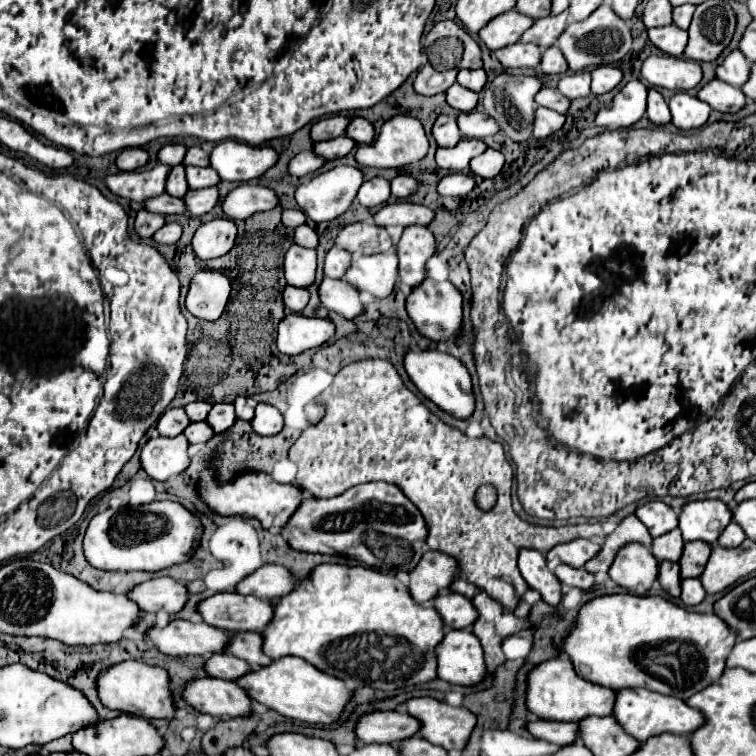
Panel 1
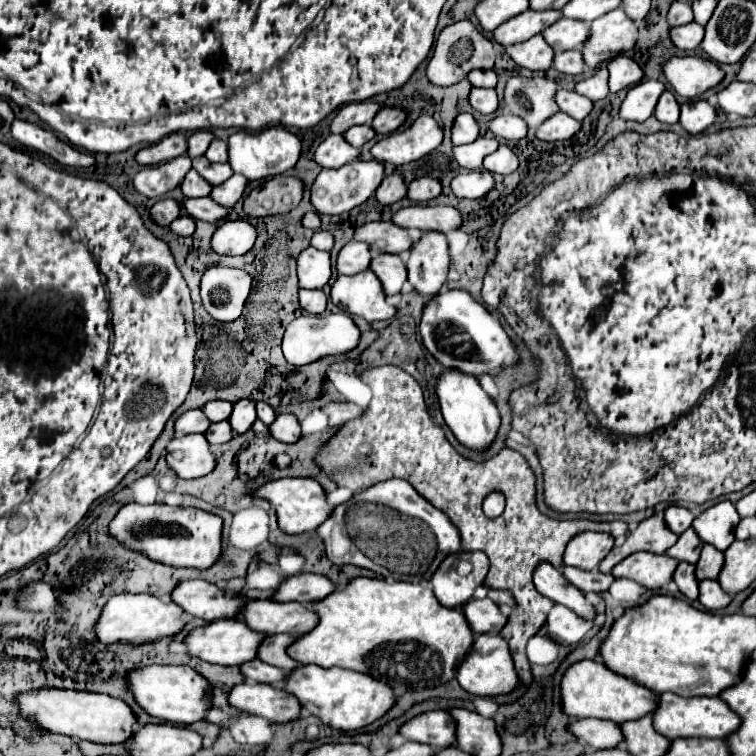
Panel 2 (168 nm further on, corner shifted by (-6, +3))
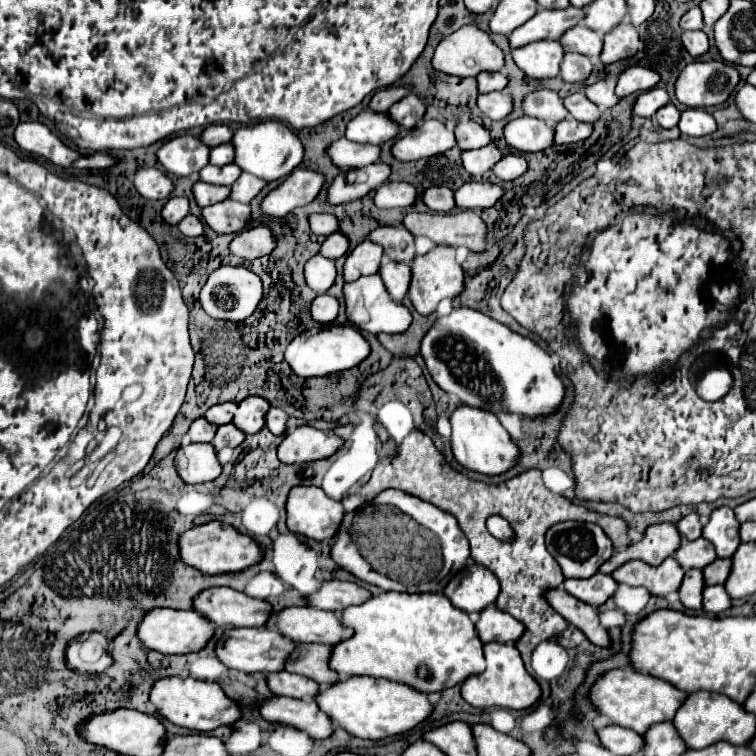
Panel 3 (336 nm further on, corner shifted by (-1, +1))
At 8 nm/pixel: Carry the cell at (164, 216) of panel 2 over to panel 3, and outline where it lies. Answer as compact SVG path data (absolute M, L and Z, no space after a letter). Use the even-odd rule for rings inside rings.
M172 197L162 209L162 217L170 225L178 225L190 213L190 201L186 197Z

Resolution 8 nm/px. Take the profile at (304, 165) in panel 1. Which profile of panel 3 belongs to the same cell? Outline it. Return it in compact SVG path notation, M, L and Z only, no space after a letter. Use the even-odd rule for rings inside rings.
M342 137L330 145L328 155L342 169L356 169L356 167L366 167L370 163L376 163L380 159L380 151L382 151L380 145L354 143Z

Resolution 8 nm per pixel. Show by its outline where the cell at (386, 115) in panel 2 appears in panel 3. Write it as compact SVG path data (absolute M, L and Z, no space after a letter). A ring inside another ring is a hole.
M416 93L406 95L402 101L394 103L394 105L388 109L390 117L392 117L394 121L398 121L402 129L412 129L412 127L416 127L416 125L424 119L424 111L426 111L424 101L422 101L420 95L416 95Z

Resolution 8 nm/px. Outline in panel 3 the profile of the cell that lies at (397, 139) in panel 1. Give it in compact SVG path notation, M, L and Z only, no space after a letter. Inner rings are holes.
M426 119L414 131L408 131L392 147L392 153L400 161L416 161L422 157L440 155L456 145L454 131L440 121Z

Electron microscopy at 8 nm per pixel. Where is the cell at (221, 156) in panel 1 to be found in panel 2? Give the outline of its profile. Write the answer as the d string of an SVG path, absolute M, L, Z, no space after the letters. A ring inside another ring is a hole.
M267 127L263 133L247 133L247 131L237 131L229 137L229 165L233 173L239 173L247 177L249 181L259 181L259 179L269 179L275 175L285 173L291 169L299 155L301 155L301 141L289 133L285 127Z

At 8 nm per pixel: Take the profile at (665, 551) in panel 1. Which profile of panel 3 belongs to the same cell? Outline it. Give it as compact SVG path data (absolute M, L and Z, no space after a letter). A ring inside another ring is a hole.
M700 537L696 541L684 541L680 545L680 551L674 553L674 559L682 565L682 569L692 569L692 567L706 567L708 563L712 563L716 559L716 549L712 547L712 543L708 543L708 539Z

